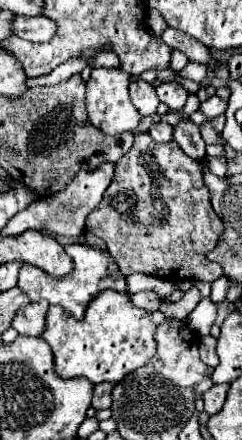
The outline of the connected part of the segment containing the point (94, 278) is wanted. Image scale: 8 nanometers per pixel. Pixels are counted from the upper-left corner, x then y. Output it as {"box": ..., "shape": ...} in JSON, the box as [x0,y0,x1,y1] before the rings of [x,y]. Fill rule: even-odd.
{"box":[17,245,125,319],"shape":[[[67,245],[65,251],[73,259],[73,271],[65,279],[55,279],[55,277],[43,273],[41,269],[37,269],[33,265],[23,264],[23,267],[21,267],[17,287],[23,293],[29,295],[31,303],[37,303],[39,299],[45,299],[51,305],[61,305],[75,319],[81,319],[85,315],[85,309],[87,309],[89,301],[93,301],[93,297],[97,297],[97,293],[101,293],[105,289],[125,293],[125,277],[119,273],[117,263],[113,261],[113,257],[109,253],[103,253],[103,251],[93,249],[89,245]]]}

